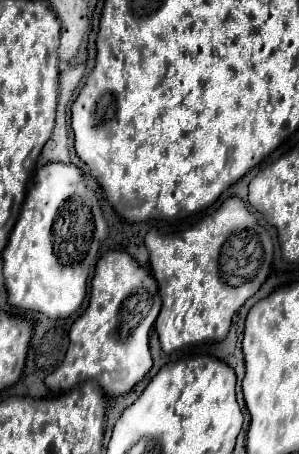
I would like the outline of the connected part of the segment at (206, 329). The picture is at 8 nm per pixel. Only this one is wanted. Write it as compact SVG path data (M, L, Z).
M240 197L226 199L212 215L180 235L164 235L158 229L150 229L146 233L146 249L150 251L150 269L162 297L162 309L154 327L164 353L188 345L194 349L209 341L222 341L228 335L234 313L260 289L272 265L272 239Z

